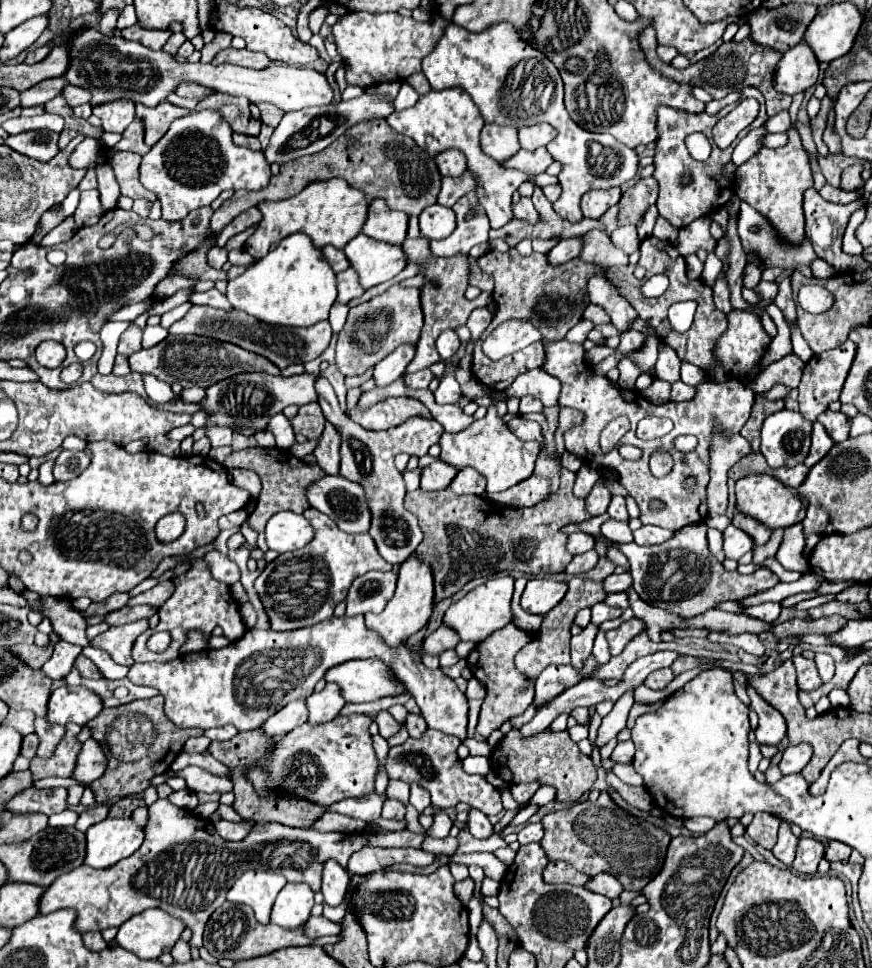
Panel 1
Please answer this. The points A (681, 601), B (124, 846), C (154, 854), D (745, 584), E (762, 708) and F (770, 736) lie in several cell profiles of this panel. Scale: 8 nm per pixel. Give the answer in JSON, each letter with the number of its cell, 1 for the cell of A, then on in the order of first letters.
{"A":1,"B":2,"C":3,"D":1,"E":4,"F":4}

